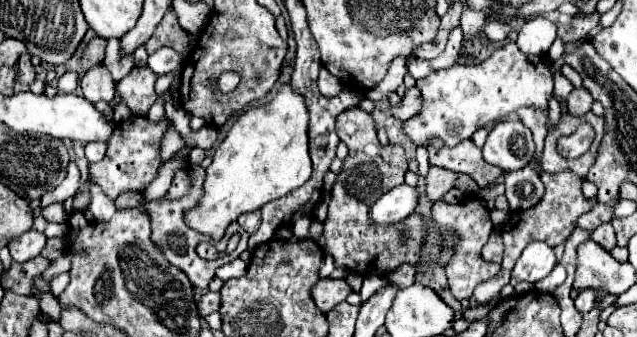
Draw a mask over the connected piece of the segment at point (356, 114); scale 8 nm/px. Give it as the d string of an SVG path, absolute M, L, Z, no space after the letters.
M352 108L338 116L336 134L348 146L348 156L332 186L328 218L324 220L326 252L332 254L334 264L338 268L346 268L348 272L356 272L362 278L390 274L404 262L412 266L422 266L424 270L428 270L432 264L430 256L428 260L422 260L422 246L424 246L424 234L426 234L424 224L422 224L422 234L414 234L416 240L402 242L400 222L394 226L374 226L374 222L368 218L372 204L382 194L386 194L388 190L404 182L404 174L408 170L404 148L402 146L382 148L382 144L376 138L372 116L368 112L362 112L360 108Z

